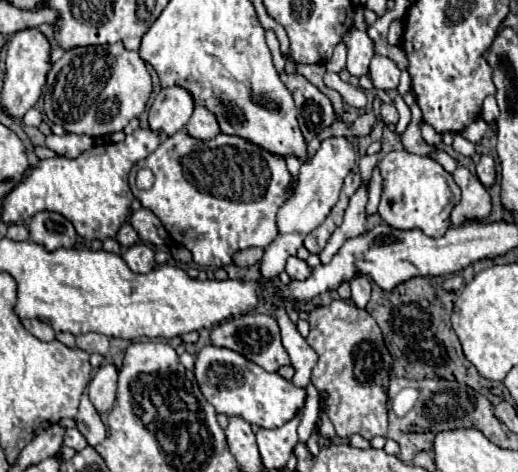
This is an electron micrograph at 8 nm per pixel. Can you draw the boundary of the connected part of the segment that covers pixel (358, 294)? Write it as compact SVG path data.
M353 278L351 282L351 294L357 308L365 308L371 294L371 280L369 278Z

